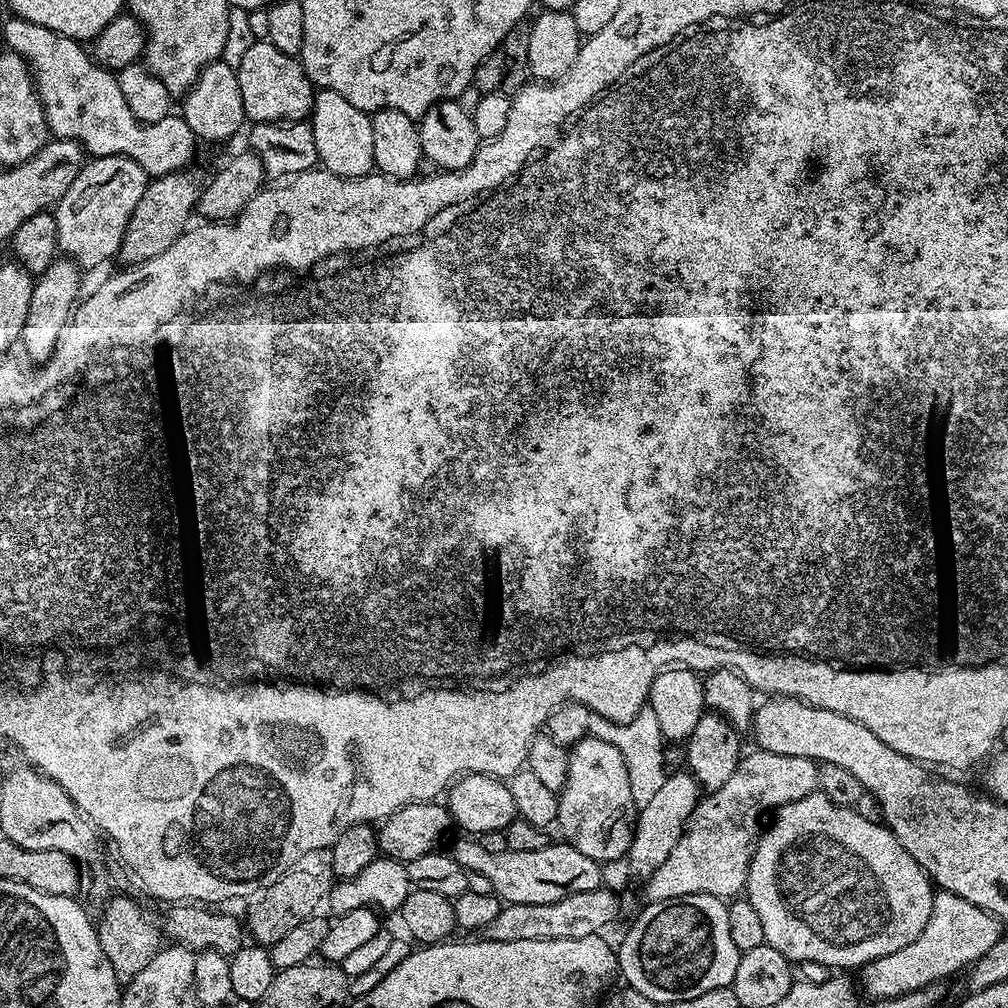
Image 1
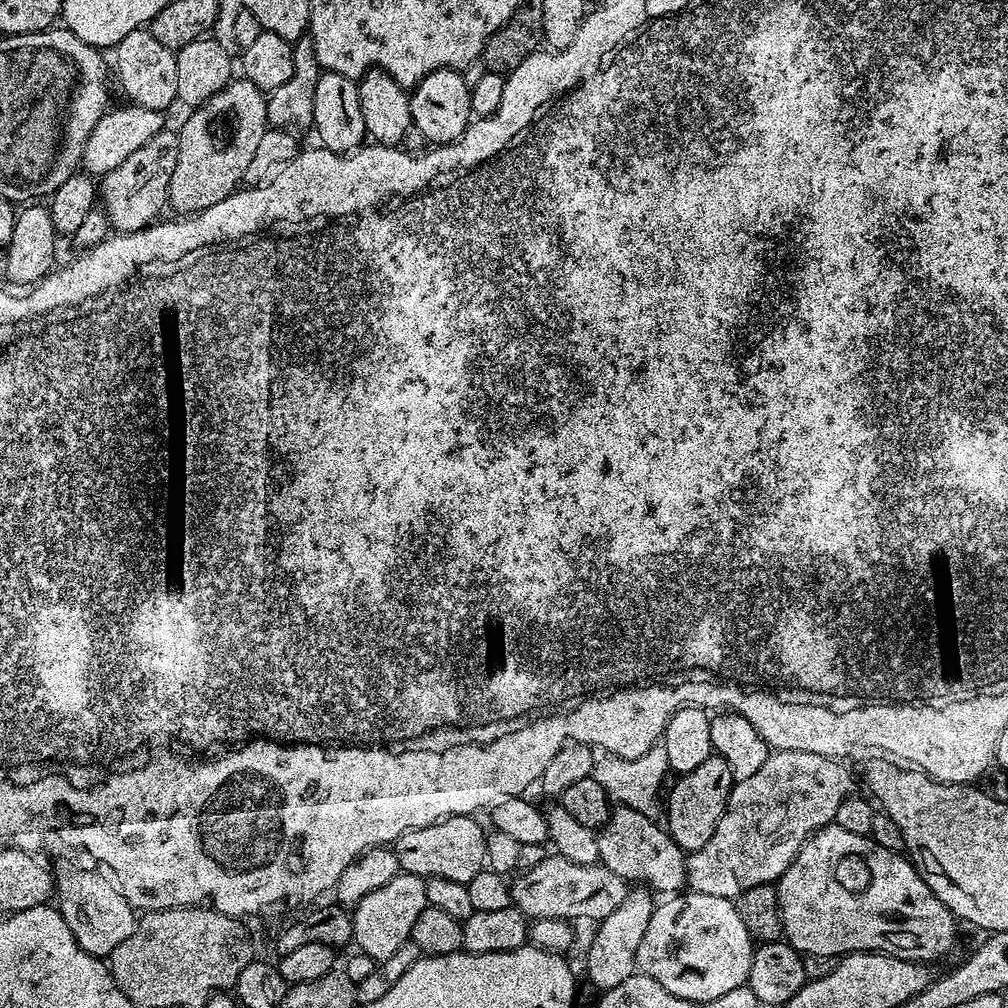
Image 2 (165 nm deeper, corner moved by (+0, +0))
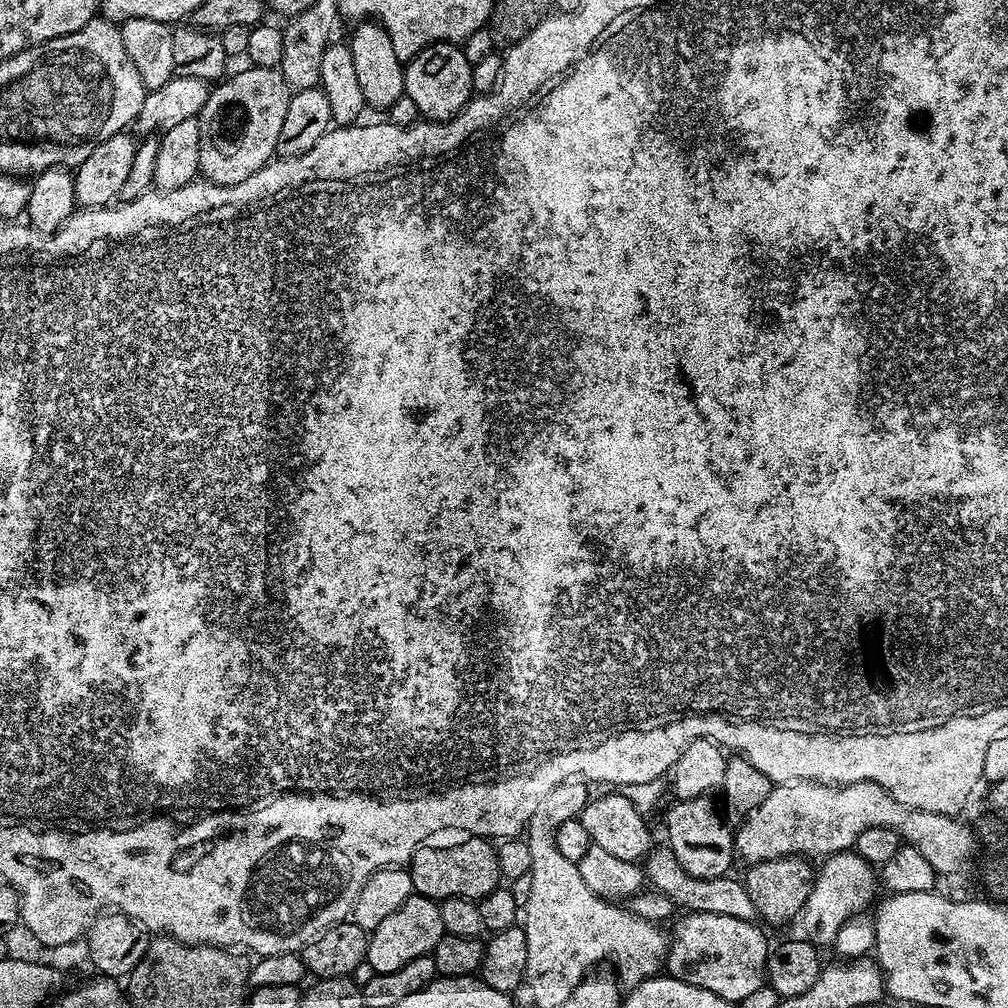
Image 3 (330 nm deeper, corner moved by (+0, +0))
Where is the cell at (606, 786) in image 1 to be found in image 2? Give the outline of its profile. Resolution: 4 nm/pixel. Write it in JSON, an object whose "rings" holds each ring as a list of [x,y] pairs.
{"rings":[[[613,807],[596,838],[600,863],[614,870],[614,874],[623,880],[639,882],[653,893],[676,894],[685,887],[688,879],[686,854],[674,843],[667,831],[658,825],[656,820],[646,818],[646,814],[638,814],[638,810],[633,808]]]}

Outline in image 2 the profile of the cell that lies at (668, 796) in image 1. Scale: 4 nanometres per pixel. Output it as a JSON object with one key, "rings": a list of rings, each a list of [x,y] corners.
{"rings":[[[636,886],[629,891],[626,902],[622,902],[622,906],[610,914],[610,918],[595,925],[596,933],[588,948],[588,980],[597,990],[618,986],[637,971],[638,946],[642,943],[642,934],[646,934],[646,926],[650,926],[653,907],[653,893],[647,887]]]}

